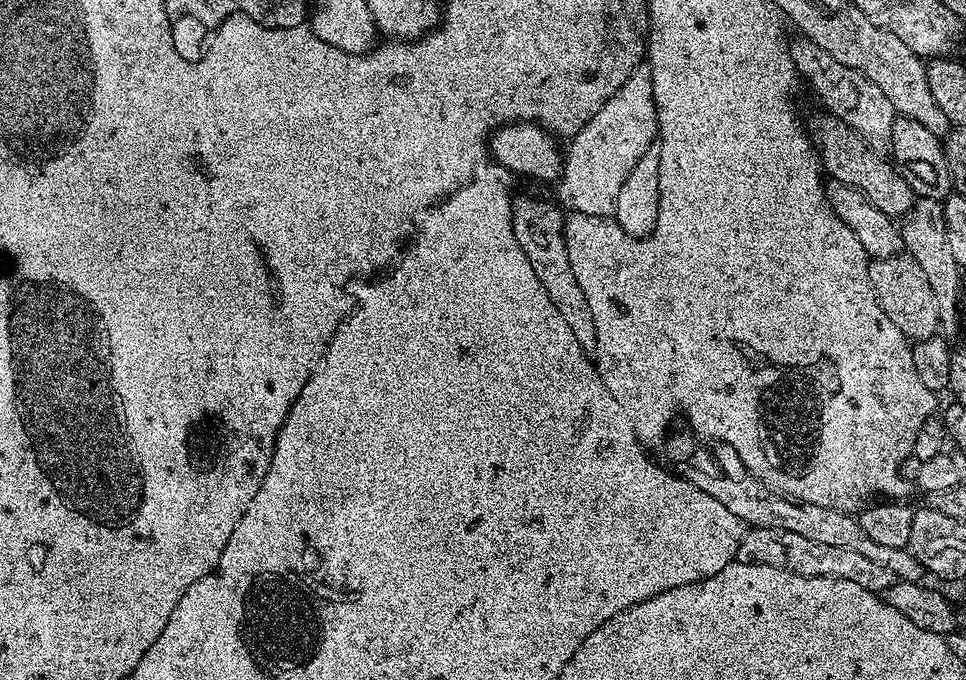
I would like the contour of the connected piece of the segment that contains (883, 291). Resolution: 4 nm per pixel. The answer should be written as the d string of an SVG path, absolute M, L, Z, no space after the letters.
M907 254L890 256L881 260L872 260L868 266L870 286L878 298L878 306L902 330L909 341L925 340L941 331L938 318L938 302L934 302L934 290L930 290L930 282L926 282L926 274L922 274L922 266L914 262Z

